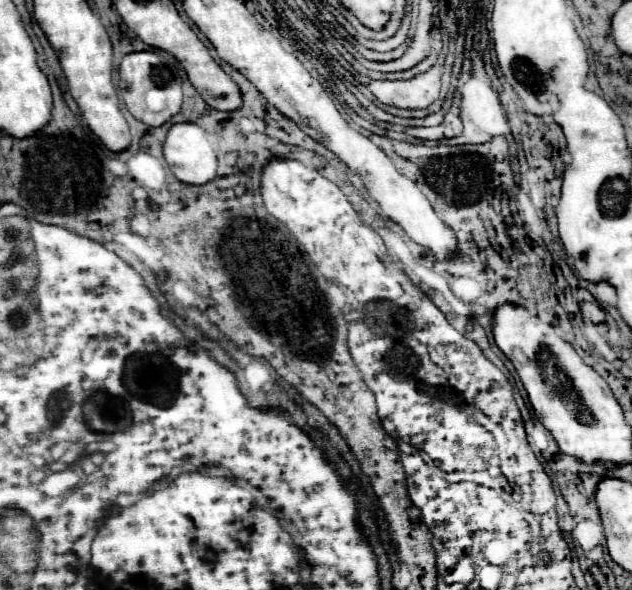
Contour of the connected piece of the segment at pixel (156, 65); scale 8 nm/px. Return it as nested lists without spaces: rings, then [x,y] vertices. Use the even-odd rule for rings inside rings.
[[[139,51],[139,53],[129,53],[123,57],[119,65],[119,77],[125,81],[129,91],[121,91],[123,101],[127,103],[127,109],[131,115],[145,125],[151,127],[161,127],[165,121],[169,121],[181,107],[181,77],[177,71],[177,59],[169,53],[163,51]],[[153,89],[161,89],[161,111],[151,111],[147,107],[147,95]]]

